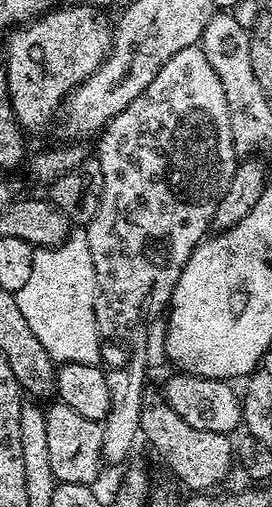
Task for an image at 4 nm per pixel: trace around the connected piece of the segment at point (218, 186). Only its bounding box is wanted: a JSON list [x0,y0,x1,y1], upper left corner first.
[86,45,238,463]

